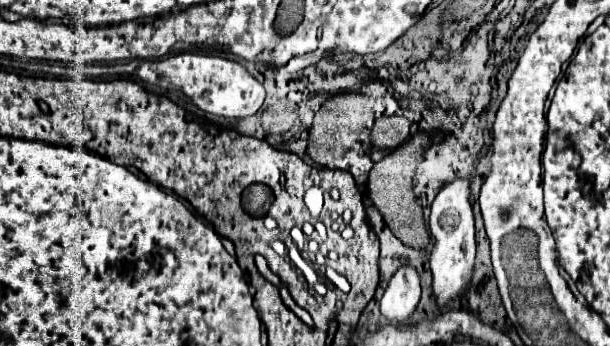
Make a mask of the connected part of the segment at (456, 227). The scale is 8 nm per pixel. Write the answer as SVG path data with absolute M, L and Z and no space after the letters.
M457 178L447 184L431 204L429 230L433 238L431 252L431 272L433 272L433 292L437 304L447 304L451 298L459 296L471 282L473 262L475 262L475 222L471 206L471 178Z

